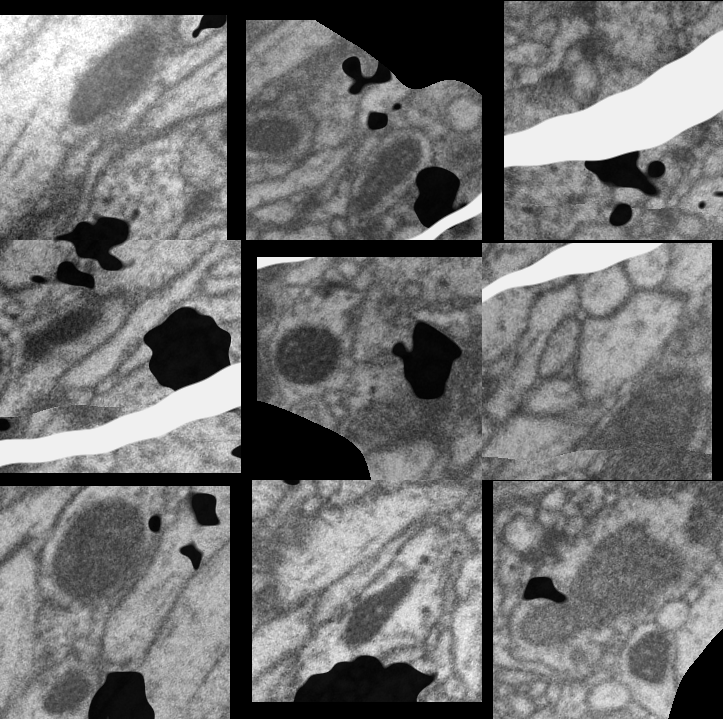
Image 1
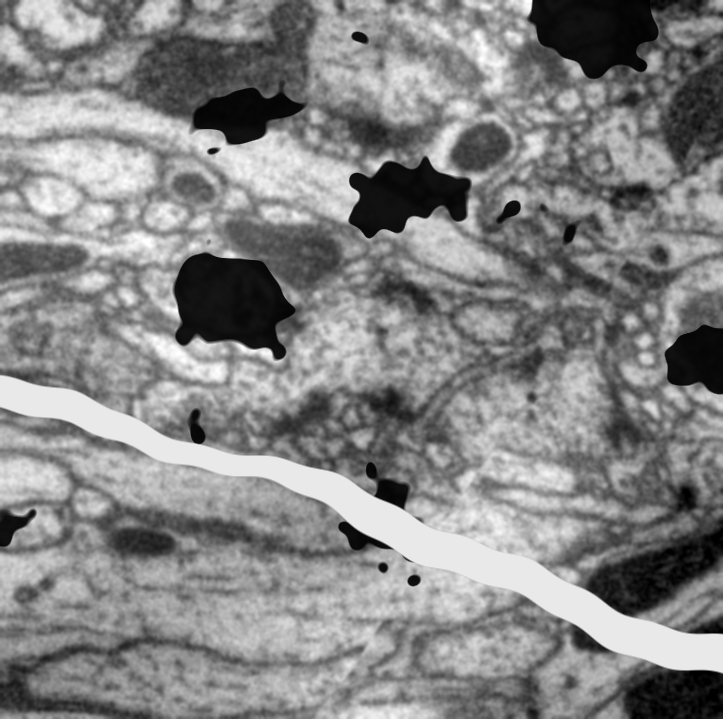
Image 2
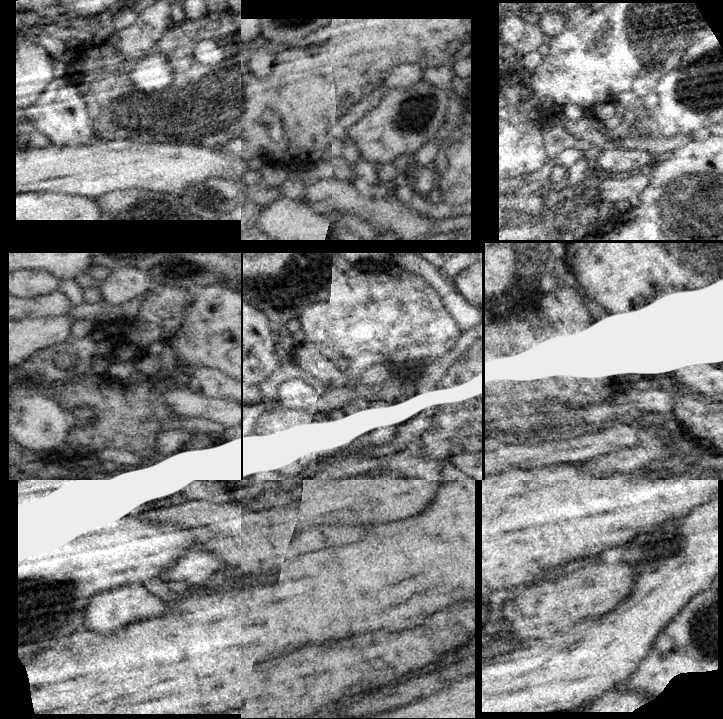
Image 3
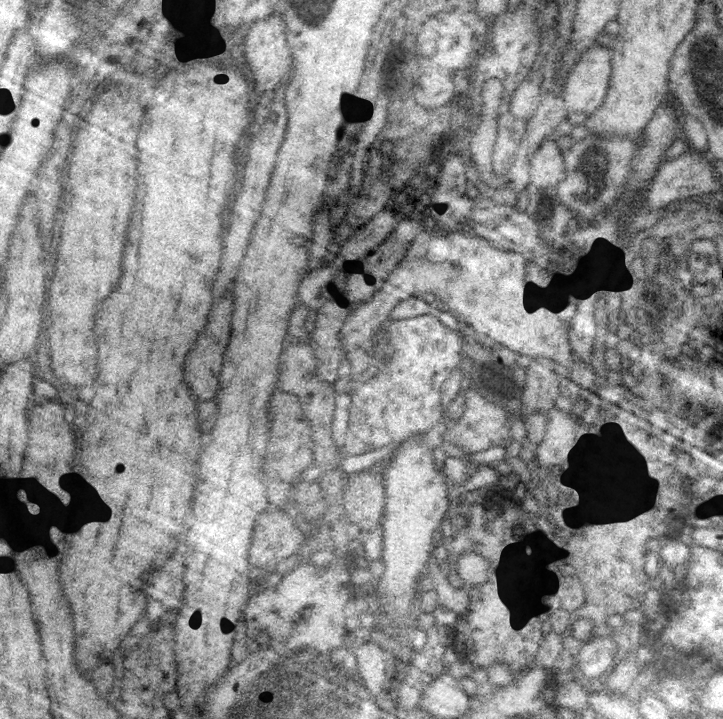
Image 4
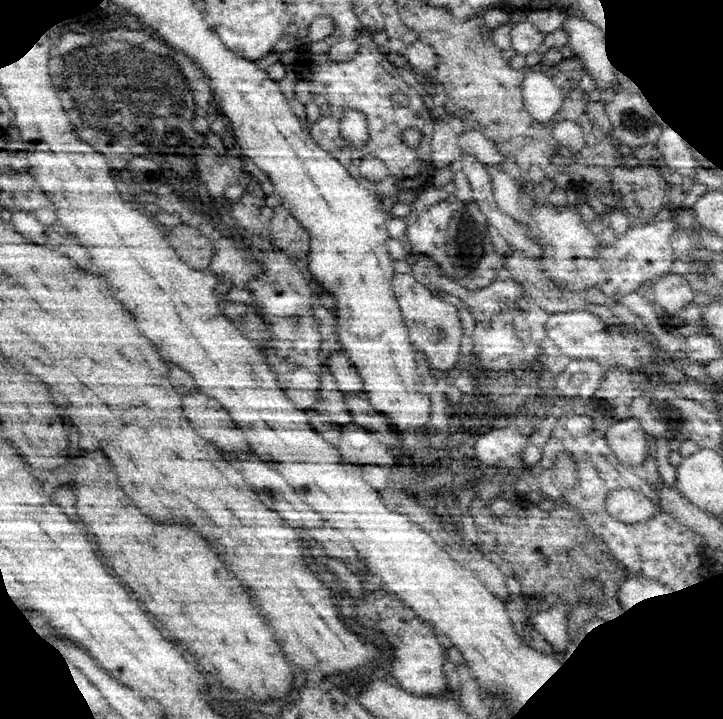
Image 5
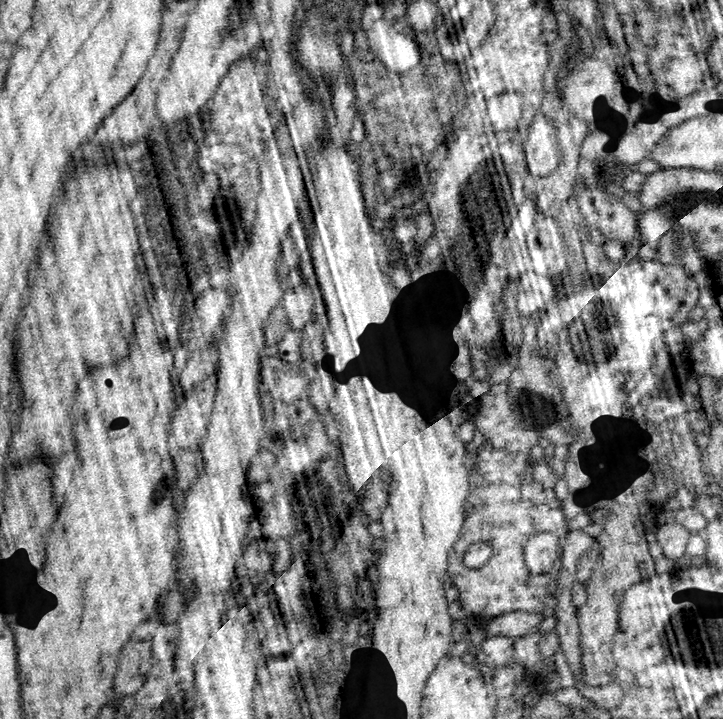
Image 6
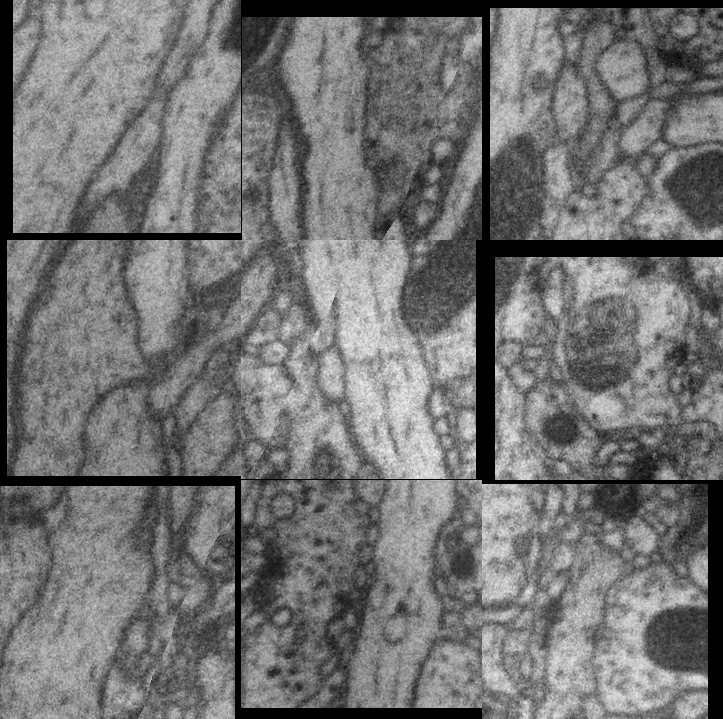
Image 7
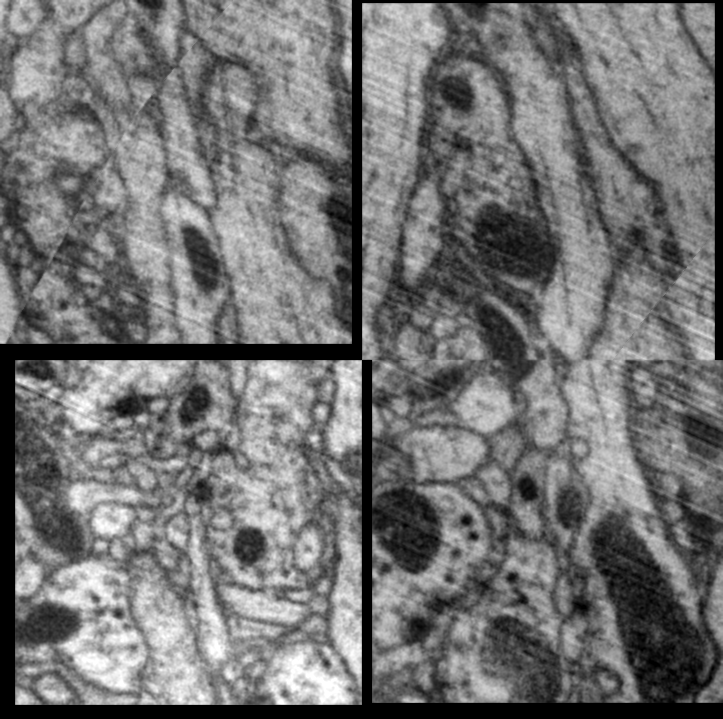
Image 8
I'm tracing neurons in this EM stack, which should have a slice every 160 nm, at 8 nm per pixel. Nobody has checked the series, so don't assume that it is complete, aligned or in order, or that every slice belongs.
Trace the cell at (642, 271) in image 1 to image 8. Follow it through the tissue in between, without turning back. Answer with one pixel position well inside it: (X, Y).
(485, 406)

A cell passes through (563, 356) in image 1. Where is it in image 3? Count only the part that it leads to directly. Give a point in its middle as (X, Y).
(126, 282)

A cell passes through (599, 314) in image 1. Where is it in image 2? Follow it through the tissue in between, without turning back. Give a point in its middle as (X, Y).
(91, 214)

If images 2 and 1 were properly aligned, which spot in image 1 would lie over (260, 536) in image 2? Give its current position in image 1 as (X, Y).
(26, 202)

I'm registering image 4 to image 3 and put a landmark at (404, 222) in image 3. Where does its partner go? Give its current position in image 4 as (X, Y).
(460, 461)

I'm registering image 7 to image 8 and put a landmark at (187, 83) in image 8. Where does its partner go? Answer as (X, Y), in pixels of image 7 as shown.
(152, 455)

